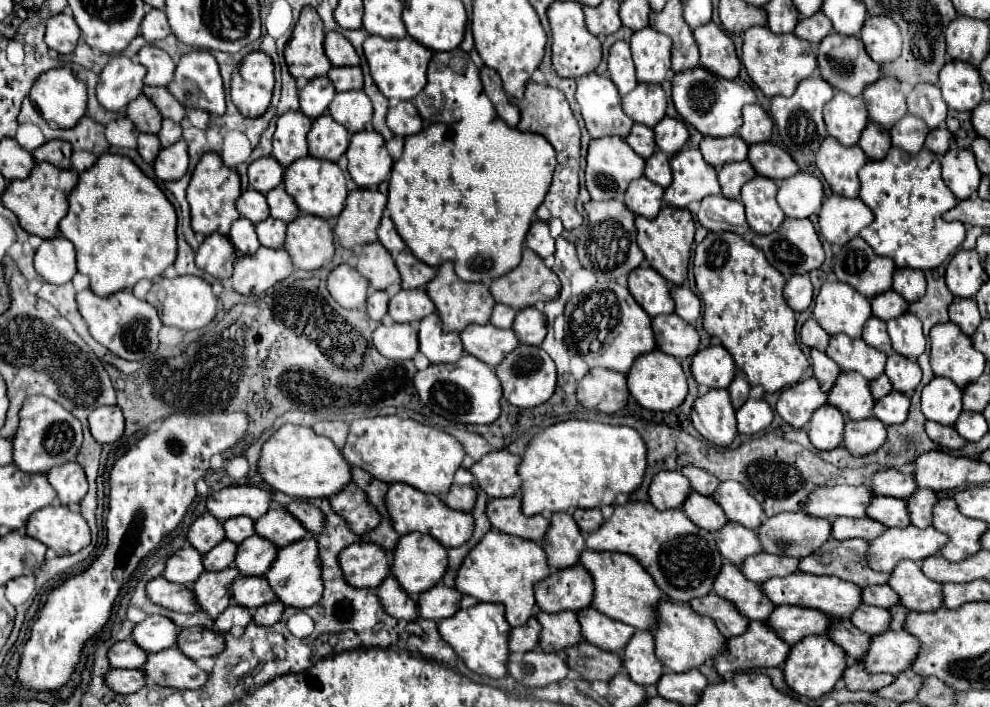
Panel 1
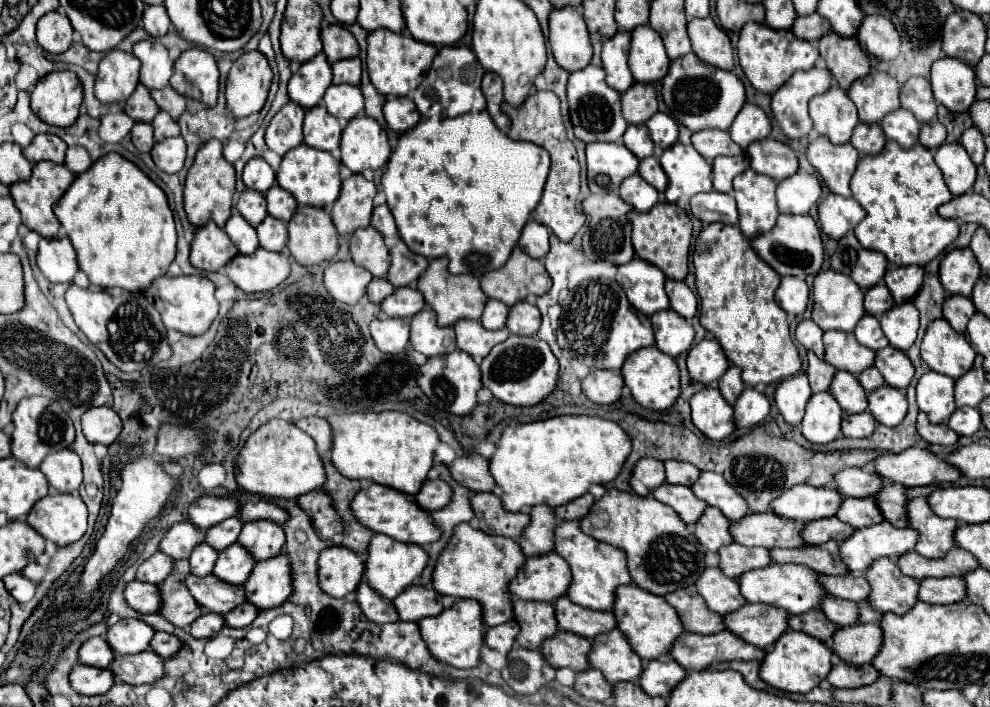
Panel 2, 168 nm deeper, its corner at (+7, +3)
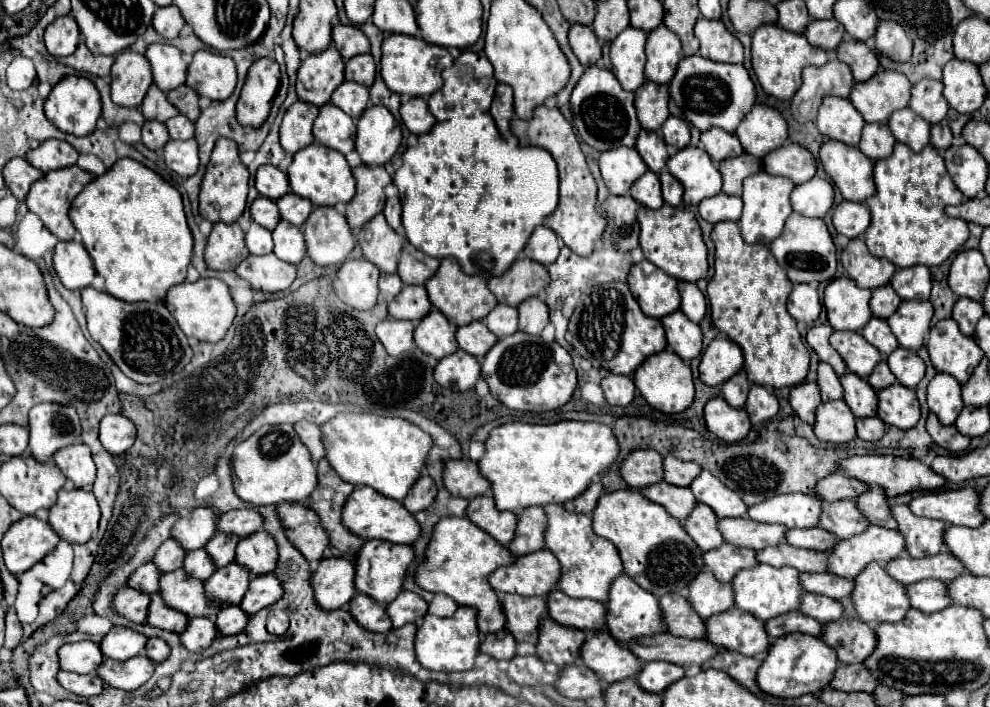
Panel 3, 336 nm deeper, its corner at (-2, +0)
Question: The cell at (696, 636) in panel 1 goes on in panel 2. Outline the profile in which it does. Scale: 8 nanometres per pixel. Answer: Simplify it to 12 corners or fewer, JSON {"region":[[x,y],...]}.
{"region":[[617,588],[613,614],[643,660],[667,654],[683,632],[661,596]]}

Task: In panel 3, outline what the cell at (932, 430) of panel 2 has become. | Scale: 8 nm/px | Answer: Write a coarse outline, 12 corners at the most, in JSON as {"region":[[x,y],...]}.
{"region":[[934,413],[926,429],[936,445],[962,453],[970,439],[954,425],[942,425]]}

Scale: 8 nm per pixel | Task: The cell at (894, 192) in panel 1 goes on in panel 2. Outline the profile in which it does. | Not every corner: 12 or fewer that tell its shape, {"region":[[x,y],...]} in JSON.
{"region":[[931,150],[863,156],[855,228],[891,264],[925,266],[959,236]]}

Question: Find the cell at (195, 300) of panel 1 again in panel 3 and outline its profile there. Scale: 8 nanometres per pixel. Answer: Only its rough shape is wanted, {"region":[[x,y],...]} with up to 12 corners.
{"region":[[220,279],[174,285],[166,307],[184,335],[220,341],[236,317]]}

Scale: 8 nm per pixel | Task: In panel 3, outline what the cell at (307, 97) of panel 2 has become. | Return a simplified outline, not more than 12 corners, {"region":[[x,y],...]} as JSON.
{"region":[[336,47],[310,55],[296,93],[322,107],[344,83]]}

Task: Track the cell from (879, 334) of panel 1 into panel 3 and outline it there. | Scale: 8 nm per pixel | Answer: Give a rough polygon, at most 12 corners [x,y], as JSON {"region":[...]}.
{"region":[[872,317],[862,337],[884,357],[898,347],[886,319]]}

